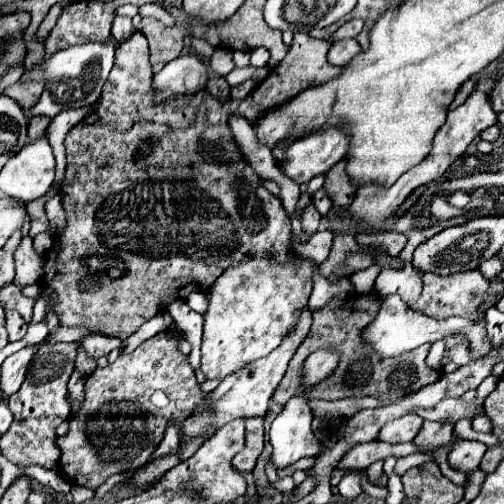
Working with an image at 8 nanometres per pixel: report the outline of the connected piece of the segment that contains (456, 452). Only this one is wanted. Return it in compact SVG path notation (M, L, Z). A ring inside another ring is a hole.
M457 440L453 444L453 450L449 452L449 466L453 470L471 474L475 468L479 468L479 462L481 462L485 450L487 450L487 446L481 442Z

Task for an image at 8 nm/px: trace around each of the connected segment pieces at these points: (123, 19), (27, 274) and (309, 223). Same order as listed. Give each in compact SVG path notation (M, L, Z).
M117 16L115 22L113 22L113 28L111 28L111 34L117 42L123 42L127 40L129 36L133 36L133 24L131 24L131 18L127 16Z
M26 235L22 237L14 254L16 275L14 283L27 286L38 283L42 276L44 258L33 249L33 239Z
M309 204L309 206L305 208L305 212L301 214L301 224L303 224L303 232L305 232L307 236L313 236L313 234L317 232L317 228L319 228L319 224L321 224L321 214L315 210L313 204Z

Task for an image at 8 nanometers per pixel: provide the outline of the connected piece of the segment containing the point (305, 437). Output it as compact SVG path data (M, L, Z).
M293 396L285 404L283 412L273 420L269 440L273 446L271 462L275 470L283 470L299 458L319 454L317 438L311 432L311 420L313 414L303 396Z

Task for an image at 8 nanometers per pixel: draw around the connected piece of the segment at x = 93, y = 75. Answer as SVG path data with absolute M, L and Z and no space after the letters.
M89 42L89 44L79 44L79 46L59 50L43 64L47 84L39 102L29 110L29 114L31 116L45 114L53 118L57 116L57 112L63 112L69 108L95 104L101 96L103 84L113 68L113 62L115 62L115 44L111 42Z

